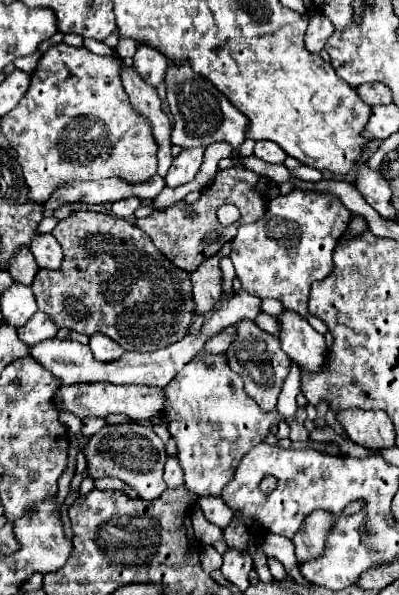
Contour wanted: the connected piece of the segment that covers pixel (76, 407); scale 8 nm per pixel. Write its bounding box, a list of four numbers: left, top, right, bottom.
[54,383,164,421]

